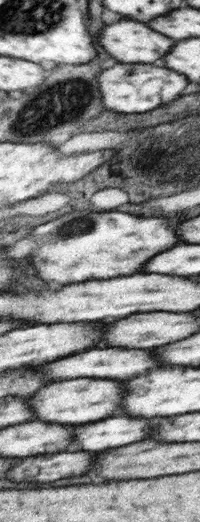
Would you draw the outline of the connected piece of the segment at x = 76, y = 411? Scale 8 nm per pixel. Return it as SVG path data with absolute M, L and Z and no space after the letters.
M70 379L70 381L58 381L44 387L44 391L38 391L36 397L32 395L30 405L36 409L36 419L44 423L68 423L68 425L80 425L80 423L92 423L106 417L112 417L116 413L116 405L120 407L122 391L120 383L112 379Z

